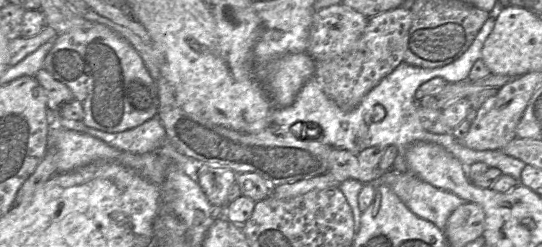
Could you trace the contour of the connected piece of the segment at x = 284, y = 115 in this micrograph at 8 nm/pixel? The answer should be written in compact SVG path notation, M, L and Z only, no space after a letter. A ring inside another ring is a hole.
M489 16L472 44L457 60L446 66L433 69L415 67L403 62L392 73L382 79L363 98L358 107L351 112L342 111L325 95L316 78L312 77L299 91L292 105L273 107L270 113L271 124L280 125L281 128L290 128L292 132L297 131L297 136L310 136L311 140L317 139L333 148L347 150L355 156L370 147L387 148L388 146L396 146L398 153L406 157L406 151L411 144L419 141L434 143L442 146L455 156L465 168L474 163L485 163L490 167L499 169L503 174L519 180L526 164L506 155L502 150L475 151L465 147L461 141L456 140L452 133L438 135L425 131L419 121L418 102L415 99L418 88L434 78L442 78L448 83L467 80L472 66L481 58L484 43L495 26L496 18L497 16ZM377 105L385 109L385 117L380 122L374 122L372 118L374 108ZM305 131L313 135L306 135Z

